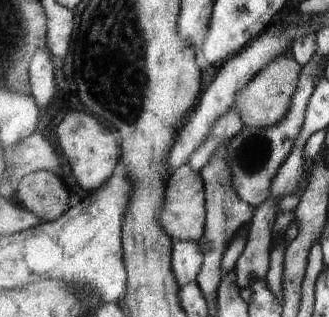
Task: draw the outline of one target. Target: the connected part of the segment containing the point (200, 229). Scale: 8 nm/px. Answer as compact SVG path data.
M185 164L166 182L165 205L162 207L161 224L175 242L199 242L206 236L208 221L207 183L202 172Z

